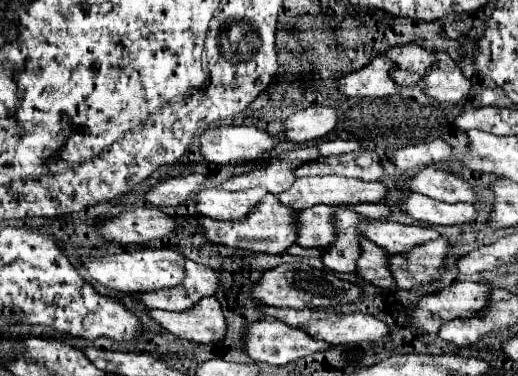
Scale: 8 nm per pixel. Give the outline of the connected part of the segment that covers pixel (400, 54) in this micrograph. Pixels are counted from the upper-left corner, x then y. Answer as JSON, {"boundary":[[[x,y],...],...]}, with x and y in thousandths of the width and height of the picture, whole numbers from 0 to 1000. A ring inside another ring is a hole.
{"boundary":[[[788,114],[788,120],[761,120],[745,136],[745,152],[753,152],[761,162],[761,184],[753,194],[753,205],[772,226],[772,210],[807,210],[811,194],[799,199],[803,184],[815,184],[815,168],[842,168],[842,146],[834,136],[815,130],[803,114]]]}

